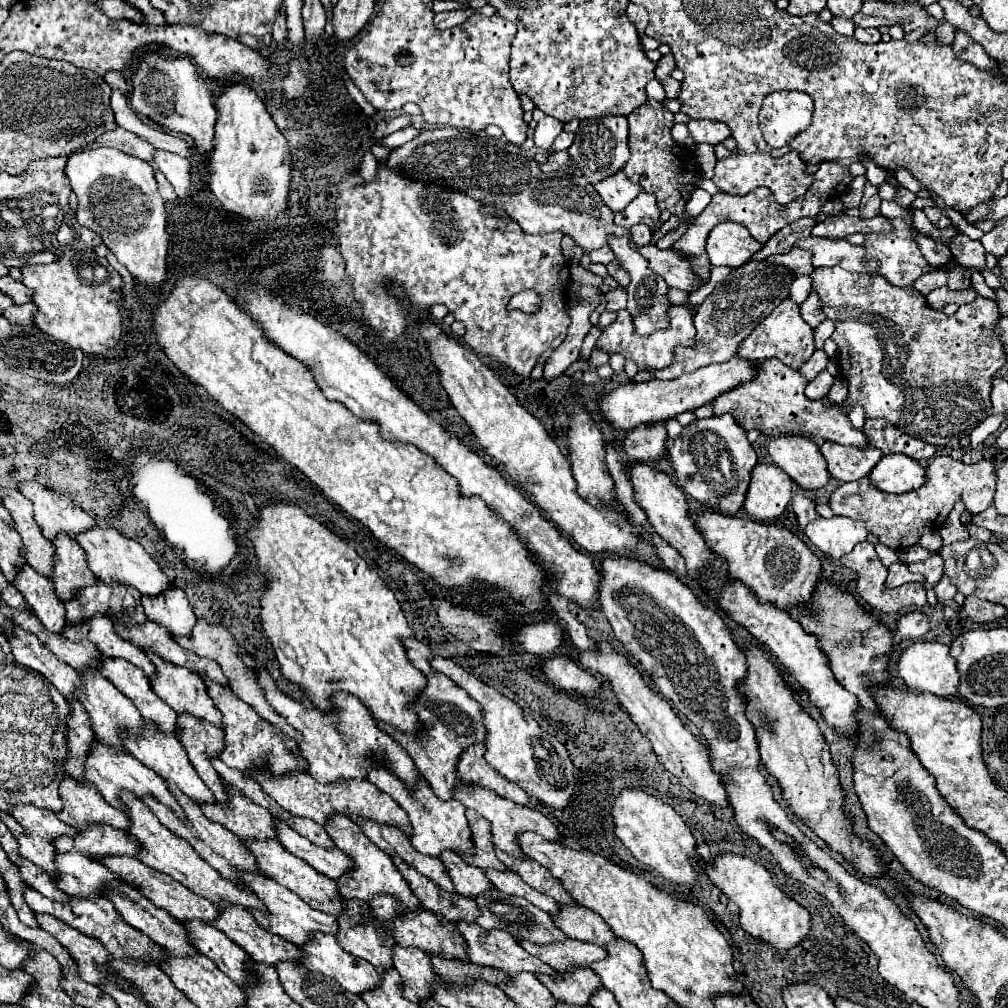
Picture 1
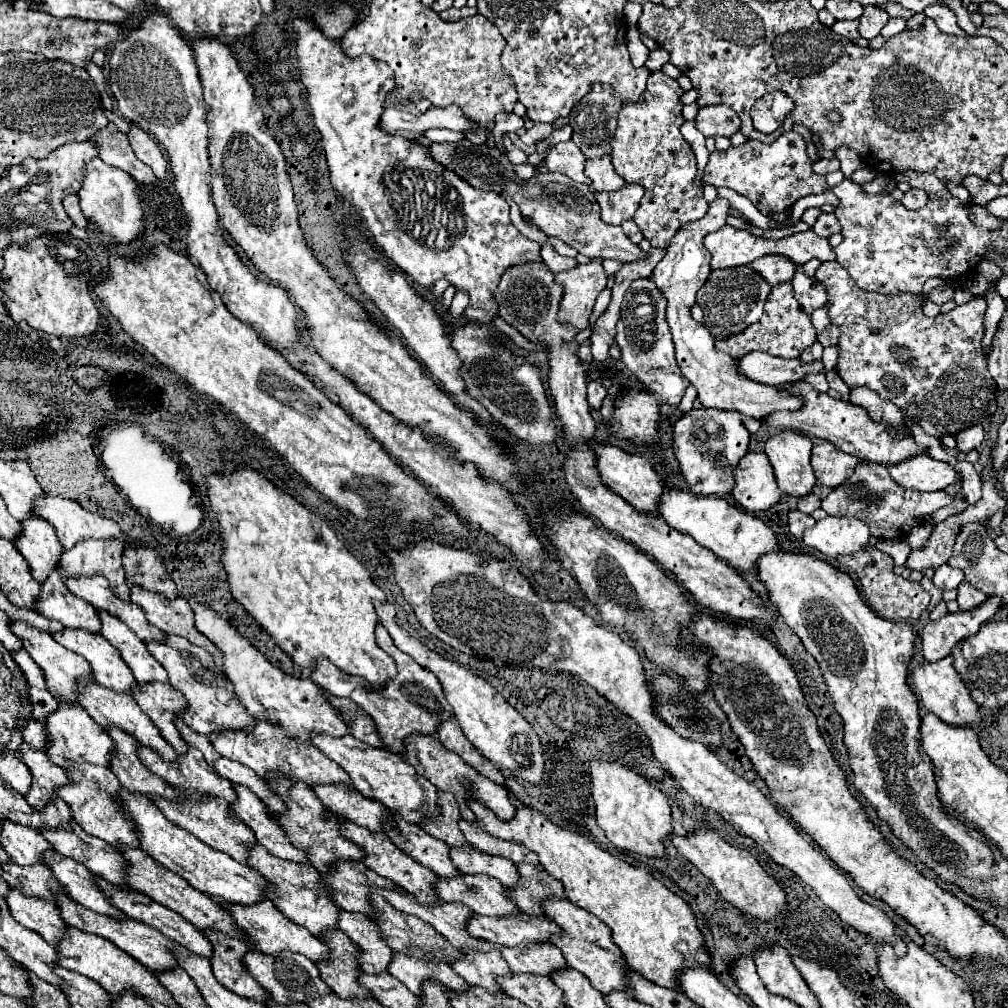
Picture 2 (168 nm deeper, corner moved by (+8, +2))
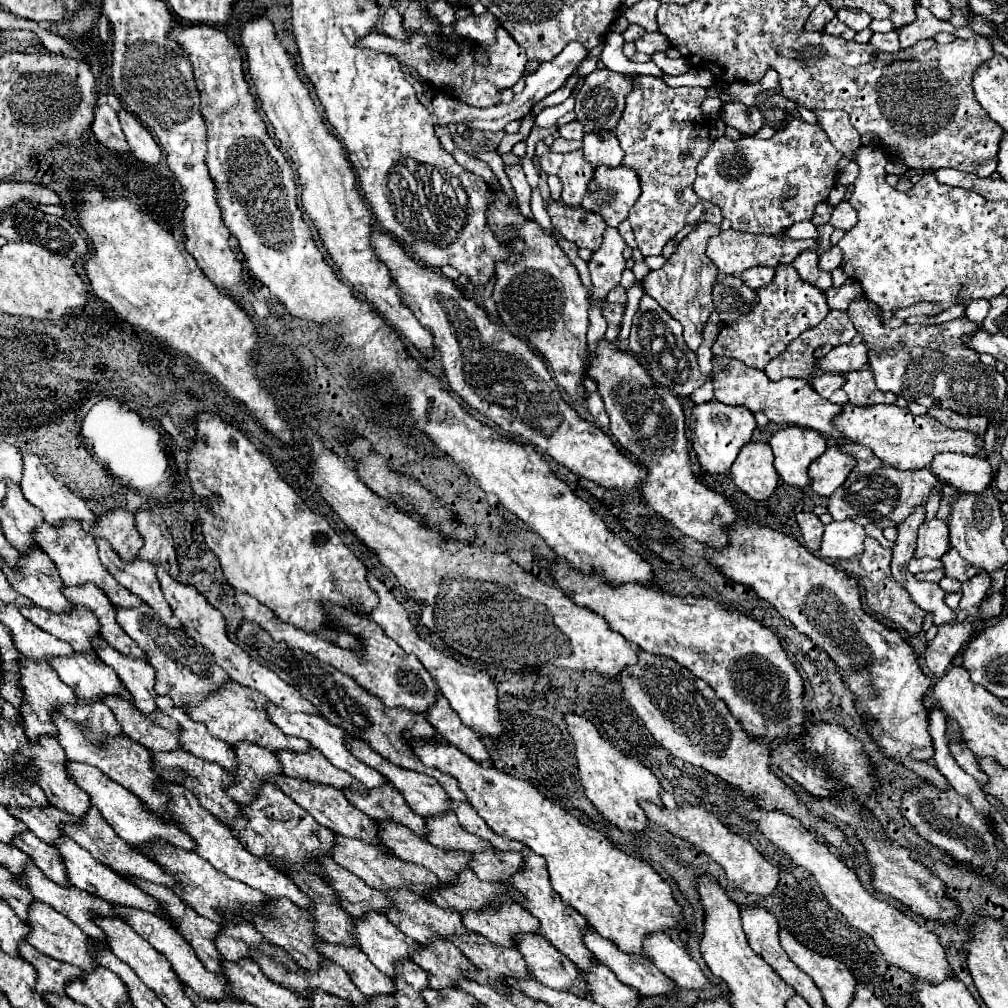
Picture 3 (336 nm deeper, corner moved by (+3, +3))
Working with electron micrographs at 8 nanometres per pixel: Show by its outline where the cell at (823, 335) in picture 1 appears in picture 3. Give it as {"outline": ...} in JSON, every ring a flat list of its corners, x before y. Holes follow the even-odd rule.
{"outline":[[848,279,842,287,832,287,826,291,826,299,828,299,828,307,830,309,838,309,838,311,844,311,848,307,848,303,862,295,862,287,858,281,852,281]]}

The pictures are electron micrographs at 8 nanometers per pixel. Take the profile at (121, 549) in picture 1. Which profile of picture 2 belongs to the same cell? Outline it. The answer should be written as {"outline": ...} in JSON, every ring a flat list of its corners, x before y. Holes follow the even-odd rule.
{"outline":[[43,494,33,502,31,510,55,528,63,550,71,550,75,542,85,538,127,538,113,520,97,512,85,512,77,500]]}

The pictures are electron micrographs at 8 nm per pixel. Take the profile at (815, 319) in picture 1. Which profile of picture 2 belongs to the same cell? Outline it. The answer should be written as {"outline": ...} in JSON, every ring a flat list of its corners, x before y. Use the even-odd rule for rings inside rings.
{"outline":[[797,266,795,276,791,278,791,284,795,288,795,298,807,310,807,314,813,314,817,308,821,308,827,302,827,292,823,284,817,284,815,278,807,276,803,272,803,266]]}

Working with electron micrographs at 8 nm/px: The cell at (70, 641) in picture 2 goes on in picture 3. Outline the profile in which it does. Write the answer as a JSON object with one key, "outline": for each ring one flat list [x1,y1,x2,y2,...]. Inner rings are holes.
{"outline":[[82,605,76,607,78,609,74,613,50,613,40,607,20,607,20,613,46,633,70,643,76,653,96,655,92,649,92,635,102,637,96,615,92,615,90,609]]}

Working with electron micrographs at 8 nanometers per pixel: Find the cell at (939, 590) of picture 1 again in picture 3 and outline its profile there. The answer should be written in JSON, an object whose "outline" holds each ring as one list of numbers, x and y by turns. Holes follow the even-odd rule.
{"outline":[[950,549,950,551,942,557,942,563,944,563,946,577,956,579,956,581,968,581,968,579,972,579,974,575,980,573,980,569,968,565,968,563,958,555,956,549]]}

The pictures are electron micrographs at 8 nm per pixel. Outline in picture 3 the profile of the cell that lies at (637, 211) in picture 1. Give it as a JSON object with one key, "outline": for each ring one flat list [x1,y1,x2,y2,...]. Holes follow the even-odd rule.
{"outline":[[598,167,582,207,600,213,608,227,618,227,628,217,630,207,640,197,640,181,628,167]]}

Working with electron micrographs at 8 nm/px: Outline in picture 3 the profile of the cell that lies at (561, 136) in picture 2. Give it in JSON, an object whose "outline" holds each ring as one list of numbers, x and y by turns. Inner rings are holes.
{"outline":[[570,121,570,123,562,125,562,127,558,127,556,131,558,131,564,139,578,139,578,141,582,141,582,137,584,137,582,125,580,125,578,121]]}

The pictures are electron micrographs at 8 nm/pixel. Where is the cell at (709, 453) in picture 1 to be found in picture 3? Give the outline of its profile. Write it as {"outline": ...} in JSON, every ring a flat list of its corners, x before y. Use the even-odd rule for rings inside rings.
{"outline":[[708,401,708,403,696,405,692,409,692,419,690,419,690,439,692,439,692,447,698,455,700,467,710,477,728,475,736,455,750,441,754,429,756,429,754,415,746,407,730,407,730,405,724,405,718,401]]}

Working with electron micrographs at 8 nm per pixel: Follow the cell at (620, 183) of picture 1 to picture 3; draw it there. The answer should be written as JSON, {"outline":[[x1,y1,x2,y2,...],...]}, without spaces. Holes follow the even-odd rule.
{"outline":[[612,131,586,133,582,147,584,147,586,161,594,169,598,169,600,165,616,167,622,163,622,147,618,145,618,139]]}

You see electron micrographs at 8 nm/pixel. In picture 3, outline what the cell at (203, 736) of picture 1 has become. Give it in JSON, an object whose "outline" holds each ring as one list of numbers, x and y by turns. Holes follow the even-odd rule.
{"outline":[[92,639,92,643,96,647,98,657,118,673,120,681,124,681,124,687,132,693,136,707,146,715,156,713,158,711,154,703,156,671,152,669,152,665,148,665,148,661,118,653,104,639]]}

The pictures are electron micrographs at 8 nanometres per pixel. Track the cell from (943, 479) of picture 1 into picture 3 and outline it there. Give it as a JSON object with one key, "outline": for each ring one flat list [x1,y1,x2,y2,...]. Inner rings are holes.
{"outline":[[846,443,840,447,844,453,852,453,856,457,856,467,848,475,842,487,838,487,828,501,828,513,836,521,854,519,858,515,870,517,870,519,890,519,894,523,904,523,910,513,914,513,918,507,926,505,930,499,930,493,938,485,938,479,928,469,918,471,900,471,894,467,884,465,868,447]]}

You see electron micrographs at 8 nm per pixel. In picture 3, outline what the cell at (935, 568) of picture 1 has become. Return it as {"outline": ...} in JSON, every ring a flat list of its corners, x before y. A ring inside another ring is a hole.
{"outline":[[932,519,932,521,920,525,914,557,918,557,918,559,920,559,920,557,940,559,948,549,950,549,950,539,948,539,948,521]]}

